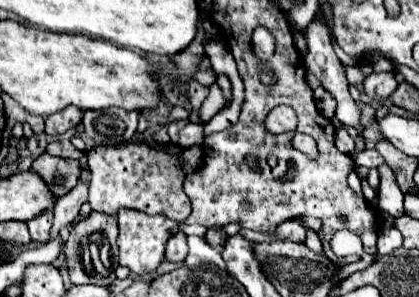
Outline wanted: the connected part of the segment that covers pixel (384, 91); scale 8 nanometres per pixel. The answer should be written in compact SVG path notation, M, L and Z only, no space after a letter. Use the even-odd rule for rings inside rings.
M380 72L380 74L370 74L364 80L364 92L372 100L386 100L394 90L396 90L396 80L392 72Z

